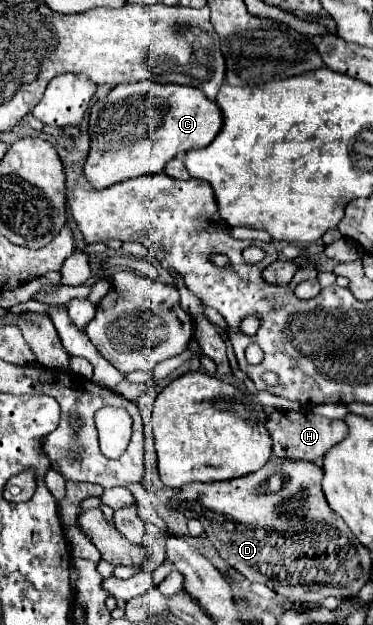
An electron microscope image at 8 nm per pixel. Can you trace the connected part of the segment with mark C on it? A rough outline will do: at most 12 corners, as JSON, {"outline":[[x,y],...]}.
{"outline":[[117,85],[91,107],[95,189],[159,173],[223,127],[189,85]]}

